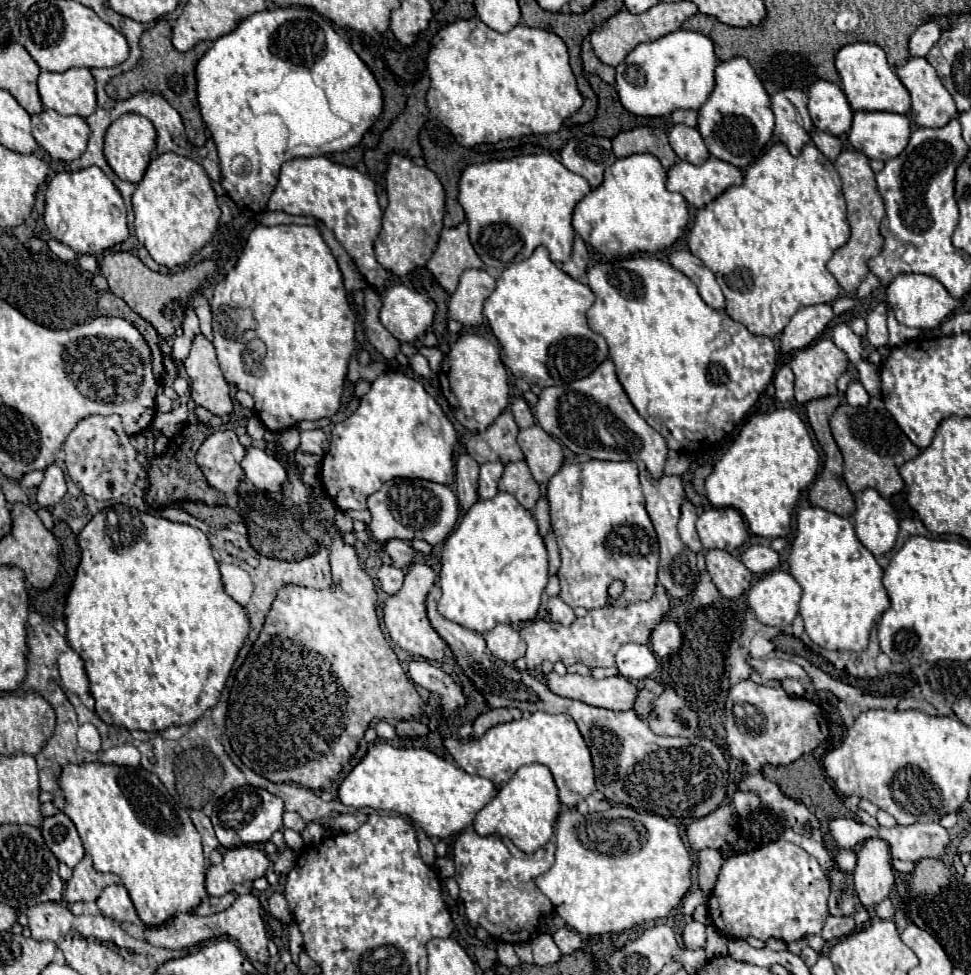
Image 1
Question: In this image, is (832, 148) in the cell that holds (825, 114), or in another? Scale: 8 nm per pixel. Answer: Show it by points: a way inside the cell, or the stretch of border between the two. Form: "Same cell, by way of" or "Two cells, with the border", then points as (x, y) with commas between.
Two cells, with the border (811, 127), (820, 129), (825, 133), (830, 133), (831, 135), (843, 137)

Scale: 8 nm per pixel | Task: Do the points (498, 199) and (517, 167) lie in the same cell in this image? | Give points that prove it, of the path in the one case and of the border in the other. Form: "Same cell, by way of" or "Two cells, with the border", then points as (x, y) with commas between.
Same cell, by way of (515, 184)

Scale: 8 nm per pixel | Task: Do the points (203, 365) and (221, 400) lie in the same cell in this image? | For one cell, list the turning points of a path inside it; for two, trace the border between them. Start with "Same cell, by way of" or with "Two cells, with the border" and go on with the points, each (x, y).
Same cell, by way of (211, 383)

